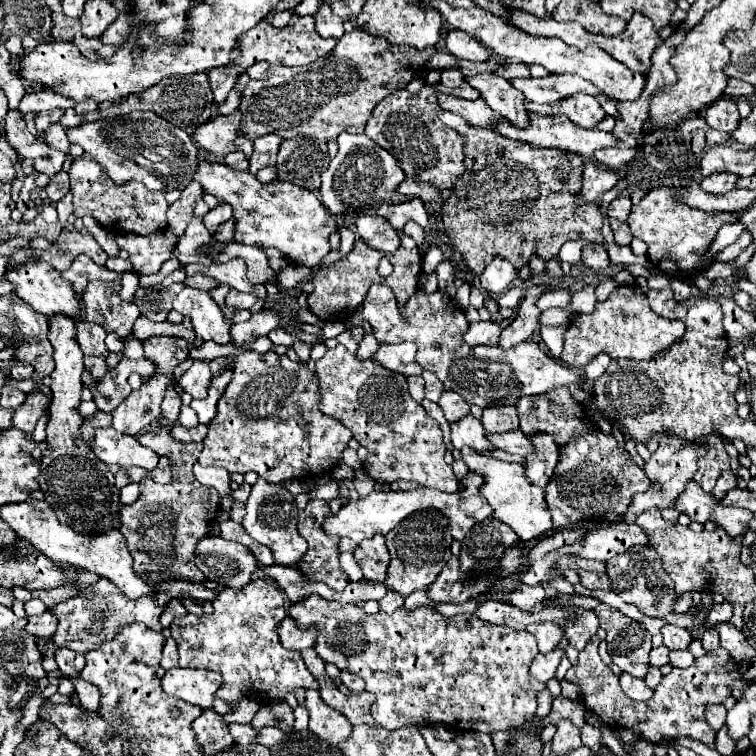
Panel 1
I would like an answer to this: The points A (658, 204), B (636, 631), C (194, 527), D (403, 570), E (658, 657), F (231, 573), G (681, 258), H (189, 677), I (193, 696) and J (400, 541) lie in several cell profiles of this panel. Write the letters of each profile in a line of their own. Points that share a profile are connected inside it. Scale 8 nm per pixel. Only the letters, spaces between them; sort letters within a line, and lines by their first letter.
A G
B
C
D J
E
F
H I

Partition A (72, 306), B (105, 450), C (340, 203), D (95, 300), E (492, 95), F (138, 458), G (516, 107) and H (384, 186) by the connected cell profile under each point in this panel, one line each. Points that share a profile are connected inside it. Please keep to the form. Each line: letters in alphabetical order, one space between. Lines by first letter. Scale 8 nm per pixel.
A
B F
C H
D
E G

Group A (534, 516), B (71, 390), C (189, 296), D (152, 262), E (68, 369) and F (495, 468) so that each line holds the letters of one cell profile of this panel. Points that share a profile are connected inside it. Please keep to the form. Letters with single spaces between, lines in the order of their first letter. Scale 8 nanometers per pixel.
A F
B E
C
D

